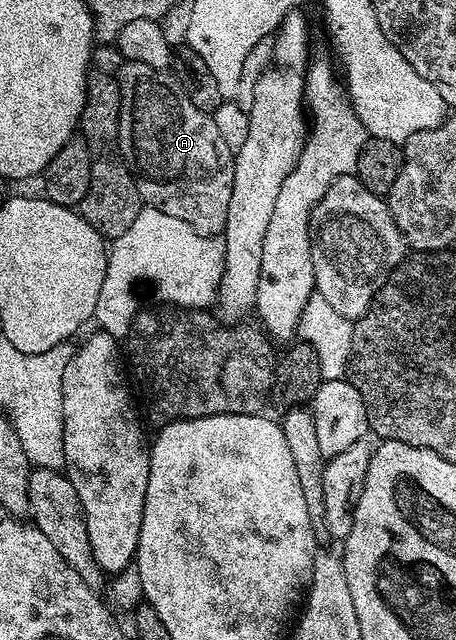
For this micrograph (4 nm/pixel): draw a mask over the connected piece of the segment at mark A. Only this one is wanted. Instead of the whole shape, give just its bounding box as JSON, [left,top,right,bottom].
[117,61,235,235]

